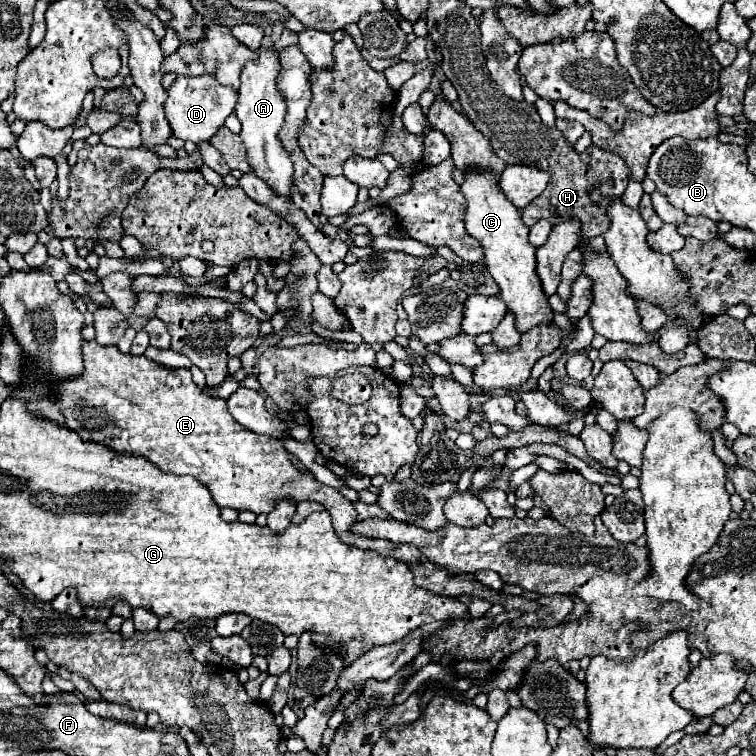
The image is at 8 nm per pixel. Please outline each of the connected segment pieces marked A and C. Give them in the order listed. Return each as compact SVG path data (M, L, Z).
M260 49L256 59L250 59L242 69L242 85L240 99L236 105L236 115L242 123L240 137L248 151L248 163L254 169L254 175L264 179L278 195L290 197L290 181L292 181L292 161L286 155L278 131L284 123L286 101L282 93L276 89L276 77L280 73L280 57L274 49Z
M468 169L464 171L460 193L466 199L466 231L480 241L486 267L500 287L502 301L510 311L514 311L518 331L528 331L534 325L552 321L548 297L544 295L540 279L536 275L536 247L528 243L528 227L522 221L520 209L512 205L512 201L500 187L500 173Z

